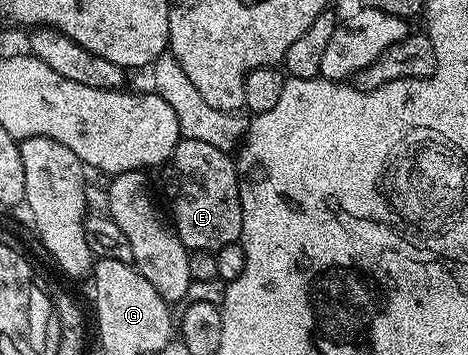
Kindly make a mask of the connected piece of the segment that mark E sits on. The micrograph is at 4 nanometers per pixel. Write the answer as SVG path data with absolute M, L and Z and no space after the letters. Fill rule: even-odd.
M181 138L164 164L162 174L168 207L172 210L171 222L176 236L189 252L215 253L239 240L242 233L240 173L237 160L229 152L216 149L205 141Z

